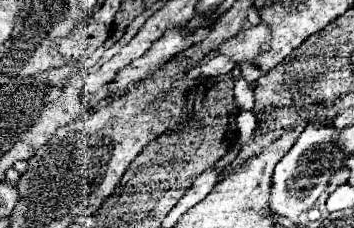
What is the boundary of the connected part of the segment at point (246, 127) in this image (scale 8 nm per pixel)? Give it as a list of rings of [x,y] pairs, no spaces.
[[[240,109],[240,115],[238,115],[238,133],[240,133],[238,135],[238,141],[240,141],[240,145],[244,145],[252,137],[256,125],[258,125],[256,115],[252,111]]]

